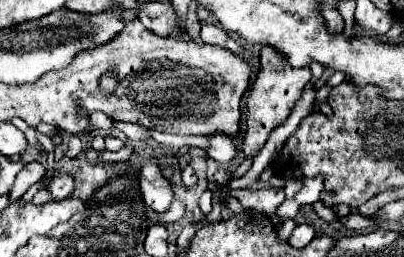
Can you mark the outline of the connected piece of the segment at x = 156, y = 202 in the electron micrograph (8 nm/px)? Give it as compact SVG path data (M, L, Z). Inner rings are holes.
M147 162L139 170L139 182L141 182L141 194L145 204L159 214L167 212L169 204L173 202L173 188L155 162Z

